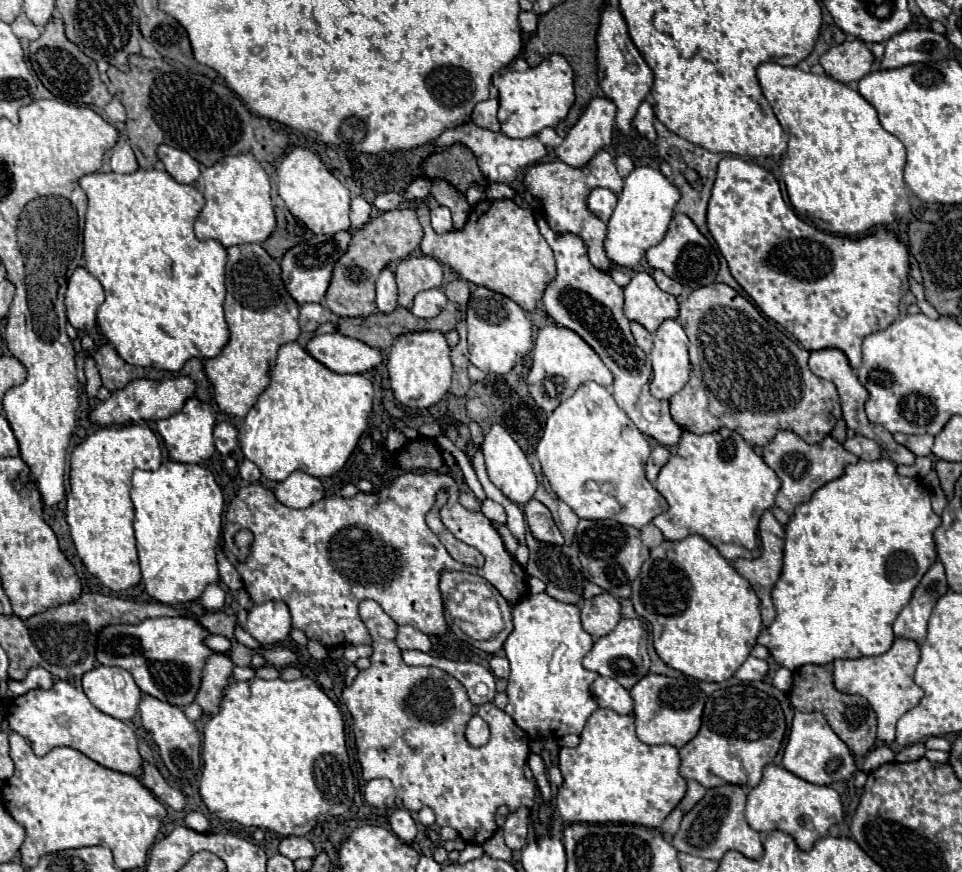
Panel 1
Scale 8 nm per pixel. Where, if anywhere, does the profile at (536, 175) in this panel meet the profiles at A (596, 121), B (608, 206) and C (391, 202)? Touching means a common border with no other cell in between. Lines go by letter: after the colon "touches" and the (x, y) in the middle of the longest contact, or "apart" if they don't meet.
A: touches (584, 164)
B: touches (587, 199)
C: apart

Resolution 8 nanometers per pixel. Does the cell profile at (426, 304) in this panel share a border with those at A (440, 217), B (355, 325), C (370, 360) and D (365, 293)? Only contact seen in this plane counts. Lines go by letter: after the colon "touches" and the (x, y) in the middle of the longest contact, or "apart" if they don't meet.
A: apart
B: touches (429, 317)
C: apart
D: apart

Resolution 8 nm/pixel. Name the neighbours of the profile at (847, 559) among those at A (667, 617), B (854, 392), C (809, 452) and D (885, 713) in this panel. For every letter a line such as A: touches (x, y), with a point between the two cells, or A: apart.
A: touches (759, 635)
B: touches (891, 459)
C: touches (822, 486)
D: touches (866, 656)

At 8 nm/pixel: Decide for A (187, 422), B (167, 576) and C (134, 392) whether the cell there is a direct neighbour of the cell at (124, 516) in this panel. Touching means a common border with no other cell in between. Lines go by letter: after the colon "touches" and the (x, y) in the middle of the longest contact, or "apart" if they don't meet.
A: touches (159, 440)
B: touches (134, 513)
C: touches (126, 423)

